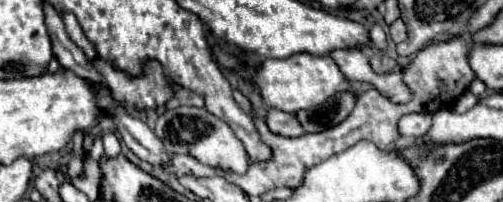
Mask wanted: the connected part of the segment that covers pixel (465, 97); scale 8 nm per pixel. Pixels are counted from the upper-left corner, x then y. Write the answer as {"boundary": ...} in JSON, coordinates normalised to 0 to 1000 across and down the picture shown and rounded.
{"boundary":[[[926,455],[926,465],[918,465],[915,495],[907,505],[903,554],[907,554],[907,564],[922,564],[922,554],[930,554],[938,525],[946,525],[946,515],[950,515],[950,475],[942,475],[938,455]]]}

